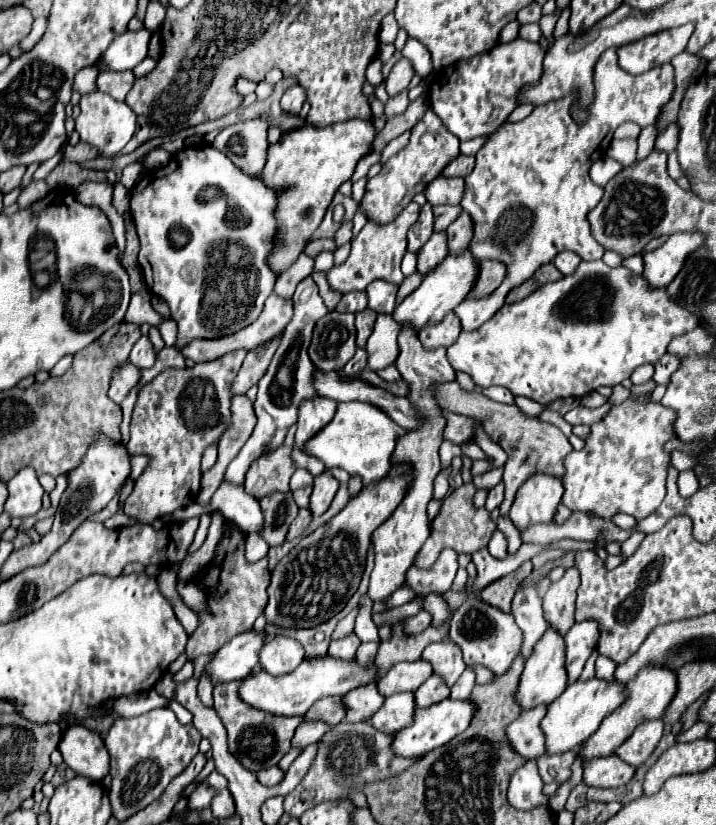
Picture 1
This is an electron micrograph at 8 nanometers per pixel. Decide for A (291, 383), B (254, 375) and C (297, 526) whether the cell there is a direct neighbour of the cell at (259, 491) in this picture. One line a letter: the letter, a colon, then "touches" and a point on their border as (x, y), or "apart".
A: touches (265, 452)
B: apart
C: apart

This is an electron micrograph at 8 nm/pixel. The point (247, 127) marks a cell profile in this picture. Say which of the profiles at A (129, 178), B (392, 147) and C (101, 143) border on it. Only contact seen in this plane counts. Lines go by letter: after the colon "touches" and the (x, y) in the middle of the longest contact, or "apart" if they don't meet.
A: apart
B: apart
C: apart

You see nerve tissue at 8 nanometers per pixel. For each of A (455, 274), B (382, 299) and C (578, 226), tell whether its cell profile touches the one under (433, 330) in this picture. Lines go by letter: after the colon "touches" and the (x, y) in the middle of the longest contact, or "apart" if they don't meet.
A: touches (434, 323)
B: apart
C: touches (457, 319)

